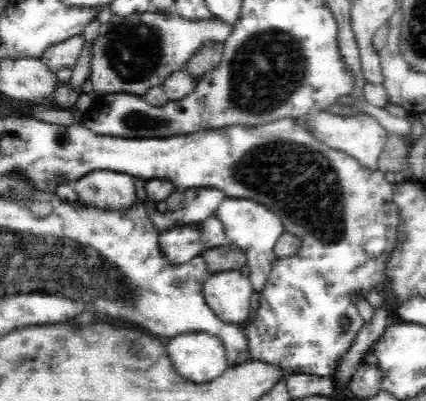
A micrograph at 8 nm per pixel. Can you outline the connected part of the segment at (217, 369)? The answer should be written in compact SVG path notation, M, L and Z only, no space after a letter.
M207 332L171 336L164 349L172 369L193 383L210 382L228 368L223 342Z

